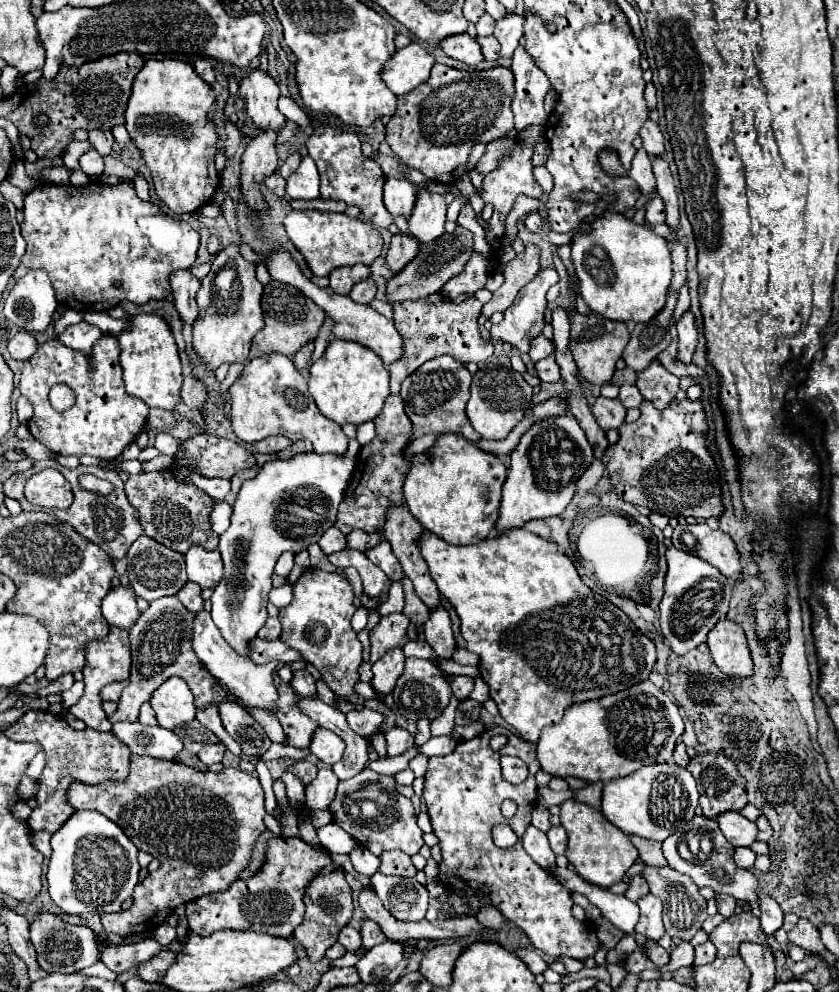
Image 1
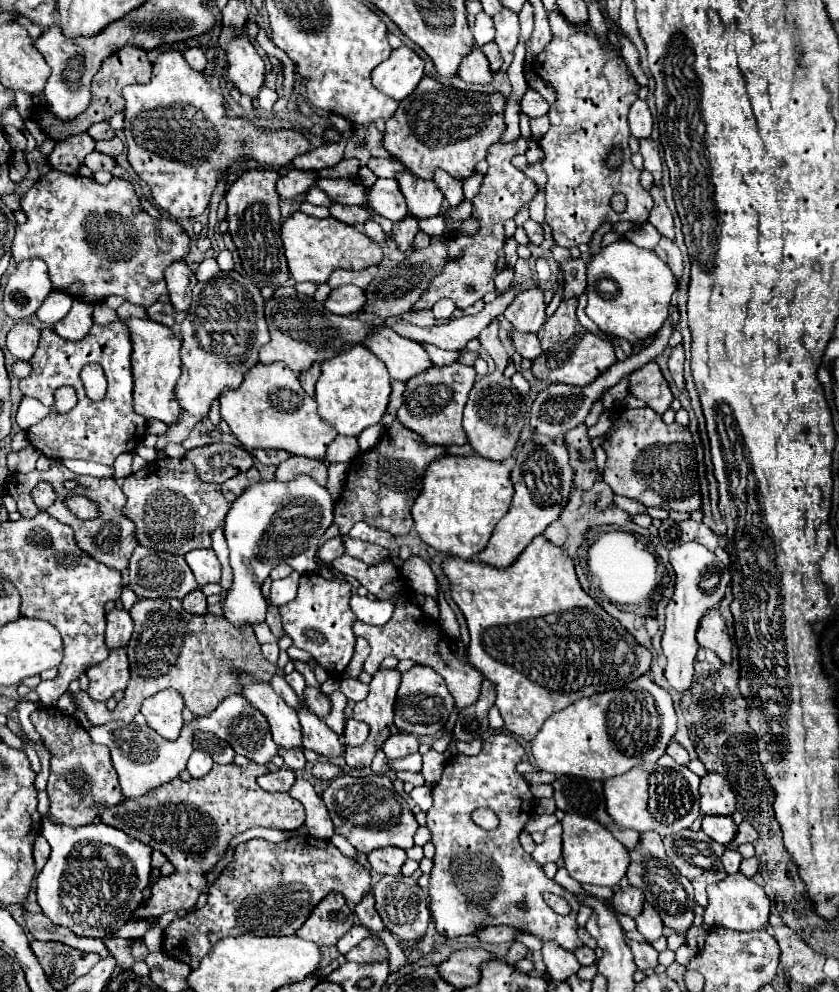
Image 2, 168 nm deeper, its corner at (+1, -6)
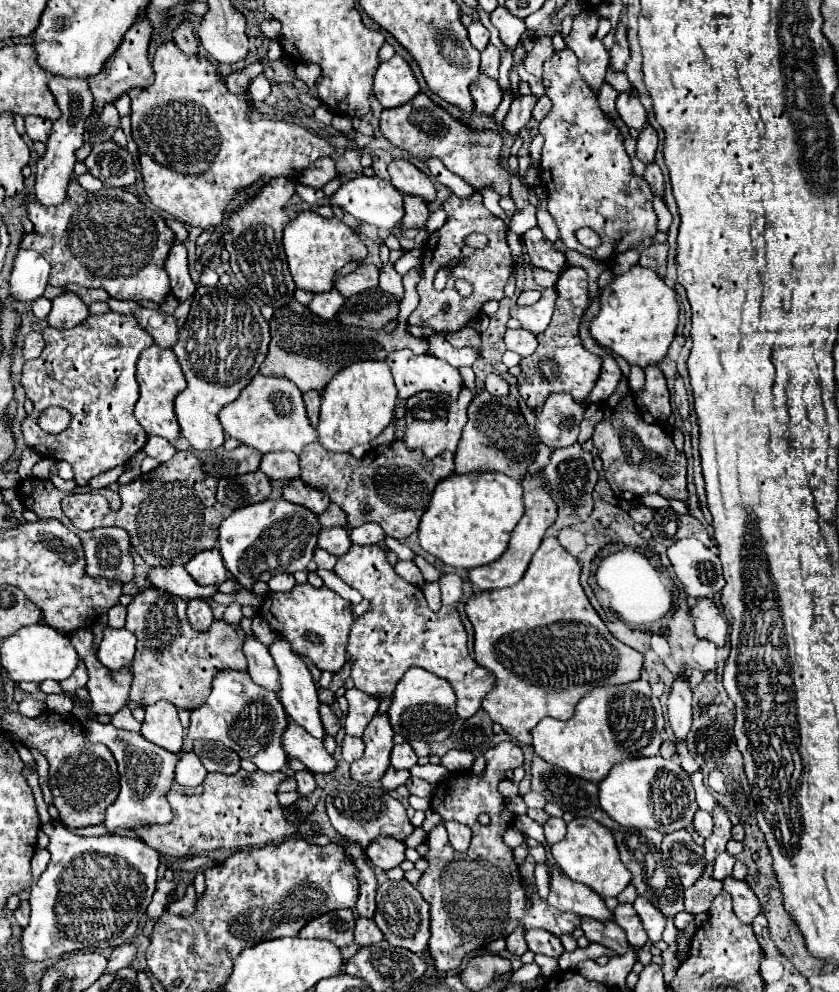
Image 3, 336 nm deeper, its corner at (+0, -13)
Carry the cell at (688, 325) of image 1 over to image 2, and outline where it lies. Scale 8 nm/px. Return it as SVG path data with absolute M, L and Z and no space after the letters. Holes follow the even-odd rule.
M676 345L676 347L672 349L668 367L670 367L670 373L672 373L672 379L674 379L676 387L678 387L680 391L686 391L686 389L684 389L684 373L682 373L682 365L684 365L684 349L682 349L682 345Z

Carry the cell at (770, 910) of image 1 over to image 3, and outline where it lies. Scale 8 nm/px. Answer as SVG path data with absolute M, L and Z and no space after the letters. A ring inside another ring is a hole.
M729 876L723 880L723 890L731 894L733 912L737 914L737 918L743 924L751 924L755 920L755 916L759 916L763 912L759 898L753 894L749 884L745 884L743 880L735 880Z

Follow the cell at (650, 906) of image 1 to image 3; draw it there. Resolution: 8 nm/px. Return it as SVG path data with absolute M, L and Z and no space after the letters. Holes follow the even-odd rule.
M637 898L633 902L633 906L635 906L635 910L637 910L645 930L647 930L649 940L653 944L657 944L661 940L663 930L665 930L665 916L661 912L657 912L657 908L649 900L645 900L645 898Z

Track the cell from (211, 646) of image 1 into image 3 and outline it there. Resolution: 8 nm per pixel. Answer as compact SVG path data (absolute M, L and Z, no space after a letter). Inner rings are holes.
M289 720L289 728L285 728L283 736L283 750L287 758L297 758L301 760L311 772L333 772L337 762L333 760L331 754L323 748L323 742L309 736L305 728L301 728L297 722Z

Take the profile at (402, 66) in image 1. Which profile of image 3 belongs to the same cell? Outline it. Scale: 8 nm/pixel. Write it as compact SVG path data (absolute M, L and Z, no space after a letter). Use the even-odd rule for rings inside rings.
M395 54L391 60L379 66L375 72L373 92L383 108L401 106L419 94L419 84L403 56Z

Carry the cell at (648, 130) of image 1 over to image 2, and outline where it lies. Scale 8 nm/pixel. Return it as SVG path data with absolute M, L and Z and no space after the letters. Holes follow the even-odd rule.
M636 99L632 103L630 113L628 113L628 123L630 123L630 131L636 139L650 137L650 133L652 133L652 115L650 115L650 109L648 109L646 101Z

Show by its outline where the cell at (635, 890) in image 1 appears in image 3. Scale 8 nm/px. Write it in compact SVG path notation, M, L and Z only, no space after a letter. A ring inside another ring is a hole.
M619 904L615 908L615 922L625 930L631 946L643 946L647 942L645 928L643 928L633 904Z

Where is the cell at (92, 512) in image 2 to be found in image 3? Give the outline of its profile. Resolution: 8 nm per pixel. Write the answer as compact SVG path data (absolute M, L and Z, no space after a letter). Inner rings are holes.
M177 452L169 462L159 464L155 470L141 474L135 478L131 484L125 484L119 488L119 496L123 500L121 508L113 512L107 504L105 498L99 492L89 492L89 494L69 494L63 498L61 508L65 516L73 522L75 528L79 530L95 530L101 526L119 526L129 532L133 548L139 552L139 556L149 564L149 566L171 566L171 564L187 564L195 554L209 550L217 544L217 532L219 532L219 522L229 516L229 508L221 506L215 500L215 490L217 490L217 478L207 476L201 470L201 460L197 460L191 452Z

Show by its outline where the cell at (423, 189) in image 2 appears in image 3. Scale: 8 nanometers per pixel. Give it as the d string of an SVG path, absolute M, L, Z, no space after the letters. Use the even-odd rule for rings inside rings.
M393 160L389 164L389 176L391 176L391 184L401 194L419 196L427 204L431 204L437 198L437 190L433 182L427 178L427 174L423 174L419 168L415 168L407 160Z

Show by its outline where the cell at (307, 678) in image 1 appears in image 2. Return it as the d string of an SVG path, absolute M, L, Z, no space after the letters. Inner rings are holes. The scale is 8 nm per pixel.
M308 687L308 689L304 691L304 695L306 695L306 703L308 703L308 707L310 707L318 717L326 717L326 715L330 713L330 709L332 709L330 699L328 699L320 689L316 689L316 687Z

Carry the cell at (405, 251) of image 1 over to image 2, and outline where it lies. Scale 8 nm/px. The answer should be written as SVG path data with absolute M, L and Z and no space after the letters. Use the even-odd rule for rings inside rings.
M408 213L402 221L394 223L392 237L394 237L394 241L398 243L398 249L400 249L402 253L406 253L406 251L412 249L412 239L414 239L416 233L418 233L418 221L416 221L416 217L412 217L410 213Z

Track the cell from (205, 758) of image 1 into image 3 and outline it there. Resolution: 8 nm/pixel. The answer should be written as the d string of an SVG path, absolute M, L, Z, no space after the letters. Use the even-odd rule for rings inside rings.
M185 754L177 764L175 782L183 784L183 786L199 786L199 784L203 784L205 776L207 776L207 772L205 772L205 766L201 764L201 760L195 754Z

